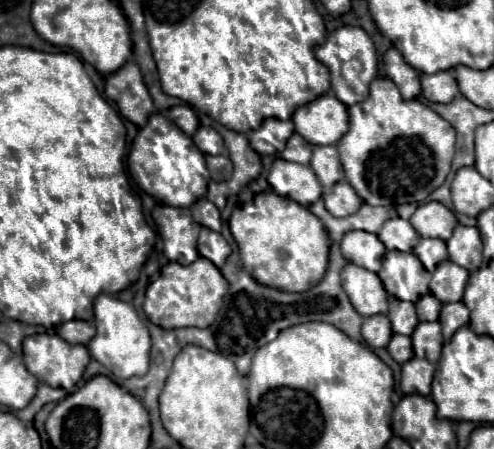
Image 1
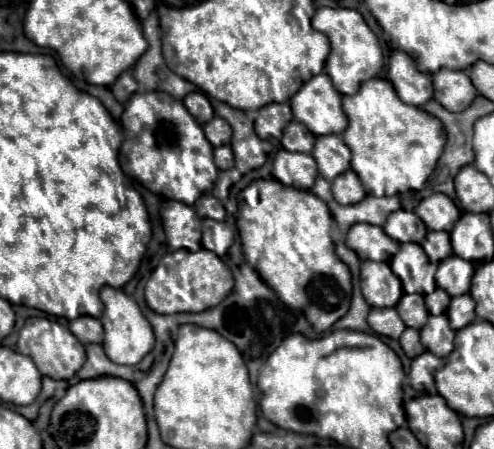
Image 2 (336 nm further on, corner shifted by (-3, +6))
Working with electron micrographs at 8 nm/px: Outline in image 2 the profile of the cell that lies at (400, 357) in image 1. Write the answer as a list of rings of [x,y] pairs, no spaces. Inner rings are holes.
[[[406,329],[404,333],[402,333],[402,337],[400,337],[400,345],[402,345],[402,349],[404,349],[404,353],[412,359],[412,357],[418,357],[420,353],[424,353],[424,347],[422,347],[422,343],[420,343],[420,335],[418,335],[418,331],[416,329]]]

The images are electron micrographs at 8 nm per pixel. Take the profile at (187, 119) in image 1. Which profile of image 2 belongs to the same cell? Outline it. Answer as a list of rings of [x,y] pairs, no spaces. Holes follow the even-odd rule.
[[[194,91],[194,93],[186,95],[182,103],[184,103],[186,109],[192,113],[192,117],[196,117],[196,121],[198,121],[200,125],[208,123],[208,121],[214,117],[214,111],[212,111],[212,105],[210,105],[208,97],[206,97],[204,93],[200,93],[200,91]]]

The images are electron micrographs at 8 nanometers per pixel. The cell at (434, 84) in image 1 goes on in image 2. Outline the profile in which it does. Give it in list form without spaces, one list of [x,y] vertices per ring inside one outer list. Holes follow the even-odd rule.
[[[440,69],[432,75],[434,99],[444,105],[444,109],[464,111],[476,97],[476,89],[464,71]]]

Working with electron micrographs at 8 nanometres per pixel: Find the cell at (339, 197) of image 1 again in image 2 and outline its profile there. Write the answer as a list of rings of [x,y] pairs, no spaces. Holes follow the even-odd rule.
[[[348,169],[348,173],[342,173],[332,181],[332,195],[336,201],[340,201],[340,205],[352,205],[356,201],[362,201],[366,197],[366,191],[356,173]]]

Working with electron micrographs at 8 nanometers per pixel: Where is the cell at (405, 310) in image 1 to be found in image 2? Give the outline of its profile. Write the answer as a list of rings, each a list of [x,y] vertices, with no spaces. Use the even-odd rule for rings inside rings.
[[[402,295],[396,311],[400,313],[400,319],[406,323],[406,327],[422,329],[424,321],[428,321],[428,309],[424,307],[422,295]]]

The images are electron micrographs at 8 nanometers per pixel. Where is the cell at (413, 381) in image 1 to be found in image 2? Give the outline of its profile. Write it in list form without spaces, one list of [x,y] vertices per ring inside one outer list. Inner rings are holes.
[[[424,351],[416,359],[412,359],[412,369],[410,369],[410,385],[420,391],[420,393],[436,393],[434,385],[434,373],[436,369],[442,367],[442,359],[436,357],[430,351]]]

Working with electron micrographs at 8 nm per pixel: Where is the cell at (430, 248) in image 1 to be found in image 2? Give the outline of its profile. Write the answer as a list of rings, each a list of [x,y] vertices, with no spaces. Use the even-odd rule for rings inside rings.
[[[428,233],[428,237],[422,243],[422,249],[430,257],[432,263],[440,263],[444,257],[452,255],[452,245],[450,245],[450,235],[448,233]]]

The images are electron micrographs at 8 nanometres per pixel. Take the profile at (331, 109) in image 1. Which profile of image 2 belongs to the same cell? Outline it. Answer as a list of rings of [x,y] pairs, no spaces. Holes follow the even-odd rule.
[[[326,73],[306,81],[300,91],[292,95],[290,105],[294,119],[304,123],[314,135],[340,135],[348,125],[342,111],[342,95],[334,89]]]

